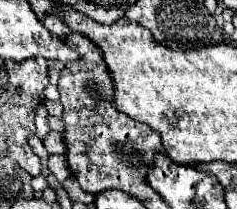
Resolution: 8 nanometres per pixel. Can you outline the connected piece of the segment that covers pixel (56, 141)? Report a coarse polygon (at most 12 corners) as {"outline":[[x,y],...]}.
{"outline":[[51,131],[45,139],[45,149],[51,155],[65,153],[61,133]]}

